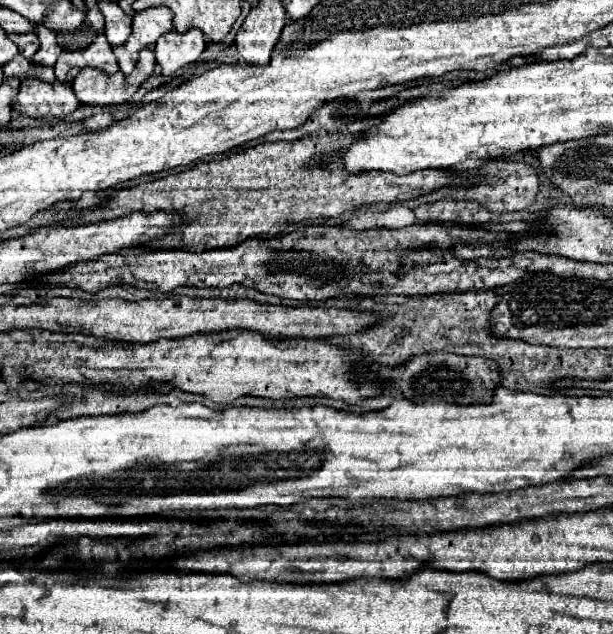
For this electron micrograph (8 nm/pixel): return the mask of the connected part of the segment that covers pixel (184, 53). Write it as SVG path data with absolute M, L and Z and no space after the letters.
M189 27L185 33L169 31L167 35L161 35L155 43L155 57L161 65L161 73L173 75L183 65L197 61L205 47L207 43L197 27Z

